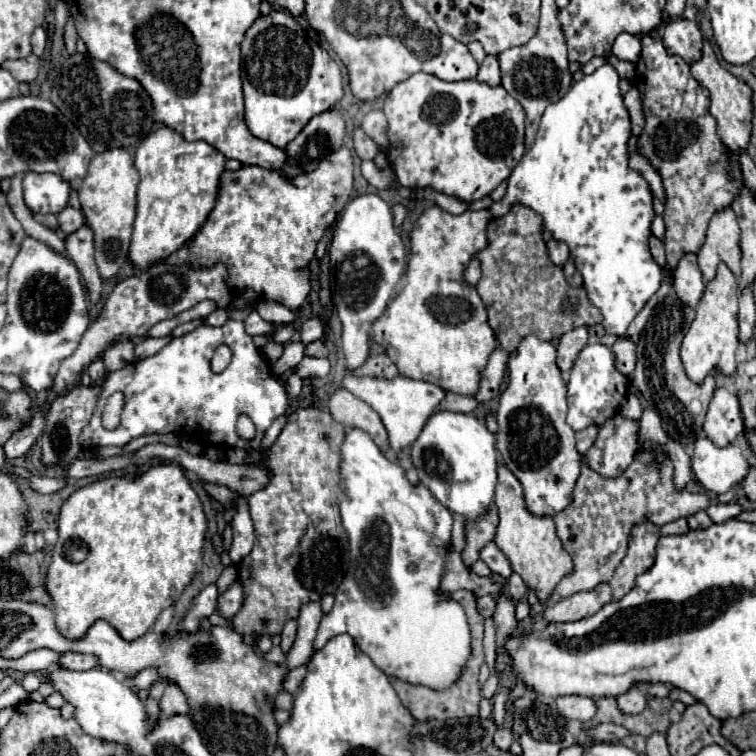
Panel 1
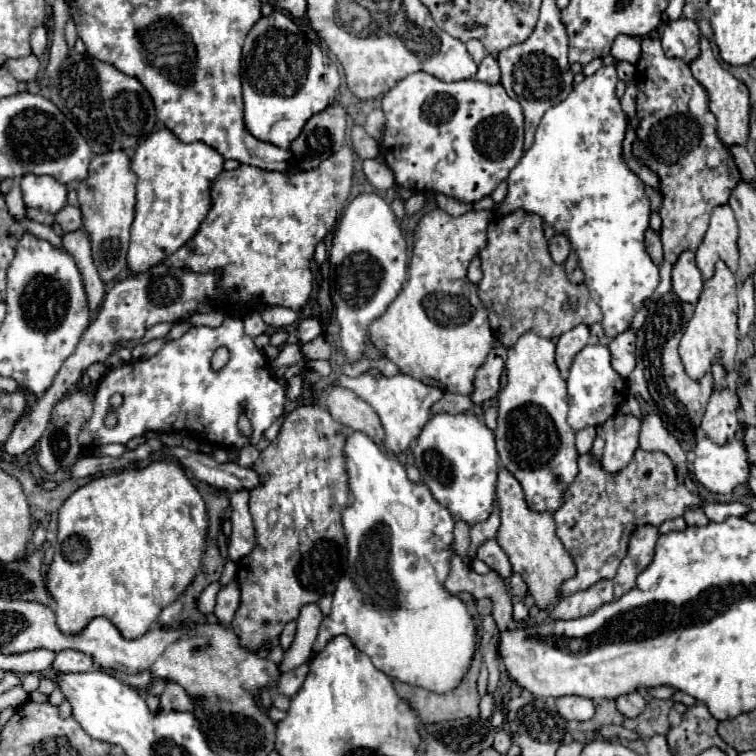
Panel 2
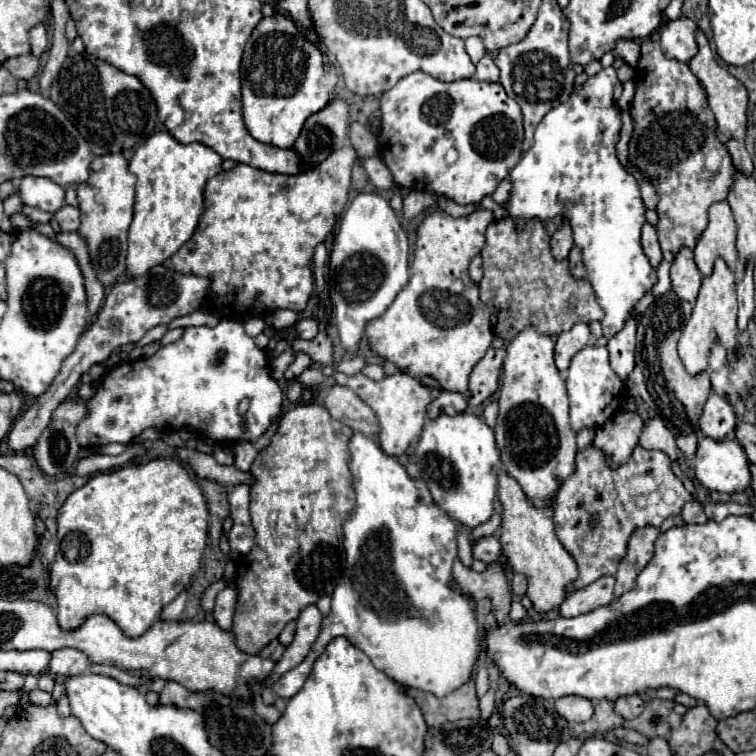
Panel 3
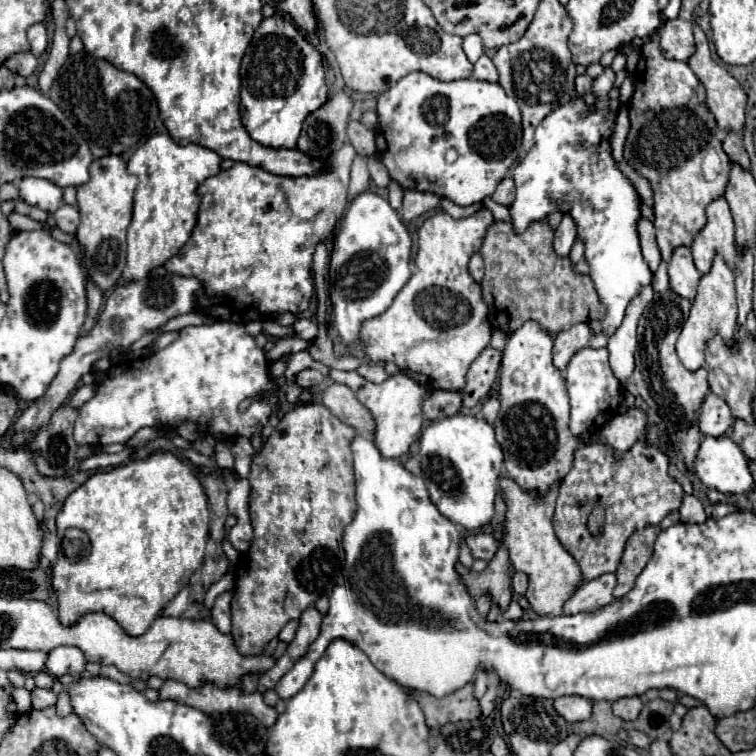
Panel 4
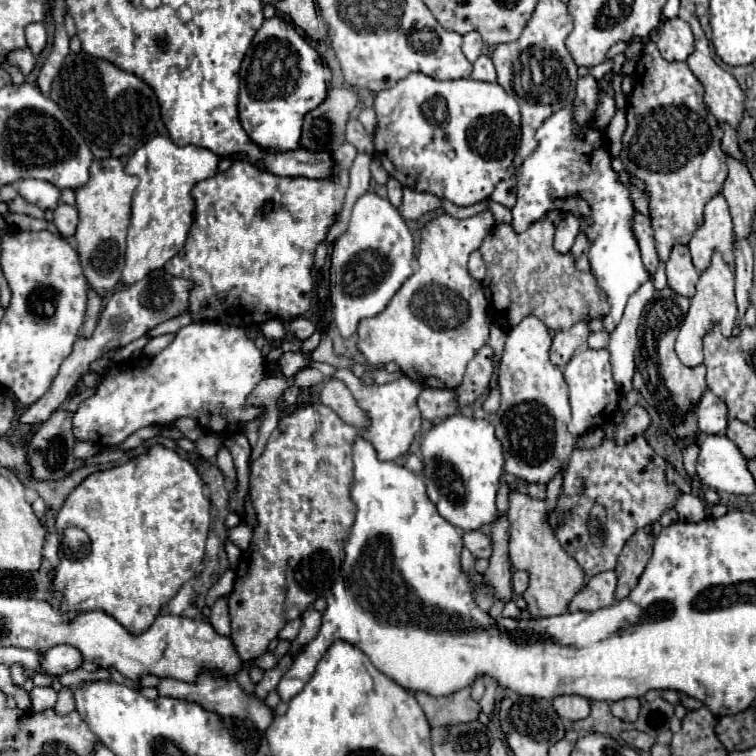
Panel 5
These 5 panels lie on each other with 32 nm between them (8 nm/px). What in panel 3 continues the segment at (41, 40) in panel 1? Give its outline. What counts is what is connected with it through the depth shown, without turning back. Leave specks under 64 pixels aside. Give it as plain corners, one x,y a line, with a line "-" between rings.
38,24
36,28
30,30
30,44
32,44
32,54
36,58
46,50
48,40
46,40
46,28
42,24

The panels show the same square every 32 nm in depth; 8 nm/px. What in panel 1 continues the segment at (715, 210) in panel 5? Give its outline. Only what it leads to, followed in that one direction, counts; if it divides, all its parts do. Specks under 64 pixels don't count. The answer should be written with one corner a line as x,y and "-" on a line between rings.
730,208
718,210
708,226
706,240
698,250
698,266
702,270
704,282
716,276
716,266
724,262
736,276
740,274
740,228
736,214

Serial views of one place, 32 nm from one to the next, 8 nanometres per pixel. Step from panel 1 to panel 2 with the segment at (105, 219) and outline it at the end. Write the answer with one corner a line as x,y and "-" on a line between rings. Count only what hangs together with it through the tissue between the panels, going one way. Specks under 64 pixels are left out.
122,150
94,156
94,160
90,162
88,178
78,186
82,230
90,238
94,266
98,268
100,280
104,284
110,284
126,268
130,224
134,220
134,188
136,174
130,170
130,158

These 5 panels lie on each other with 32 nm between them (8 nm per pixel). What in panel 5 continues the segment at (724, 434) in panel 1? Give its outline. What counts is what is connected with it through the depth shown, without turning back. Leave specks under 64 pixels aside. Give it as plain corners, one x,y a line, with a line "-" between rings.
704,390
700,402
694,406
694,414
698,420
698,430
704,434
720,434
726,430
726,406
716,398
710,390

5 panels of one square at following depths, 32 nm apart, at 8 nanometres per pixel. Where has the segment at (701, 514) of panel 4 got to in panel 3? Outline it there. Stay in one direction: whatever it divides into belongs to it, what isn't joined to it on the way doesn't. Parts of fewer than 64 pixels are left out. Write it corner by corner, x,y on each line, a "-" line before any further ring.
690,498
690,500
684,504
680,516
682,516
682,520
684,520
686,524
704,524
704,522
708,520
706,514
704,514
702,504
700,504
696,498

